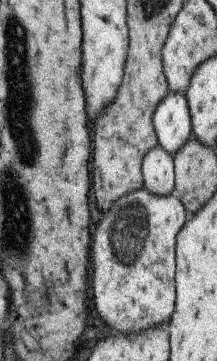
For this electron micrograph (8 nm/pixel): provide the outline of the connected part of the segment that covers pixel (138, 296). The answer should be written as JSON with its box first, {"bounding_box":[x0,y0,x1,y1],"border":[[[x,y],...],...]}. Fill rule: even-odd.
{"bounding_box":[90,187,186,335],"border":[[[144,187],[140,190],[125,194],[120,197],[120,200],[114,202],[114,208],[110,208],[108,214],[102,216],[102,220],[98,222],[96,230],[92,232],[92,256],[90,256],[90,262],[92,262],[92,302],[94,302],[94,308],[98,312],[98,316],[102,318],[102,322],[106,322],[106,326],[110,326],[114,330],[114,334],[118,335],[130,335],[137,334],[150,328],[150,326],[158,326],[158,324],[166,324],[174,312],[174,250],[175,250],[175,238],[177,232],[182,228],[186,220],[186,214],[184,214],[184,208],[180,204],[179,200],[176,200],[171,194],[166,196],[151,195]]]}

